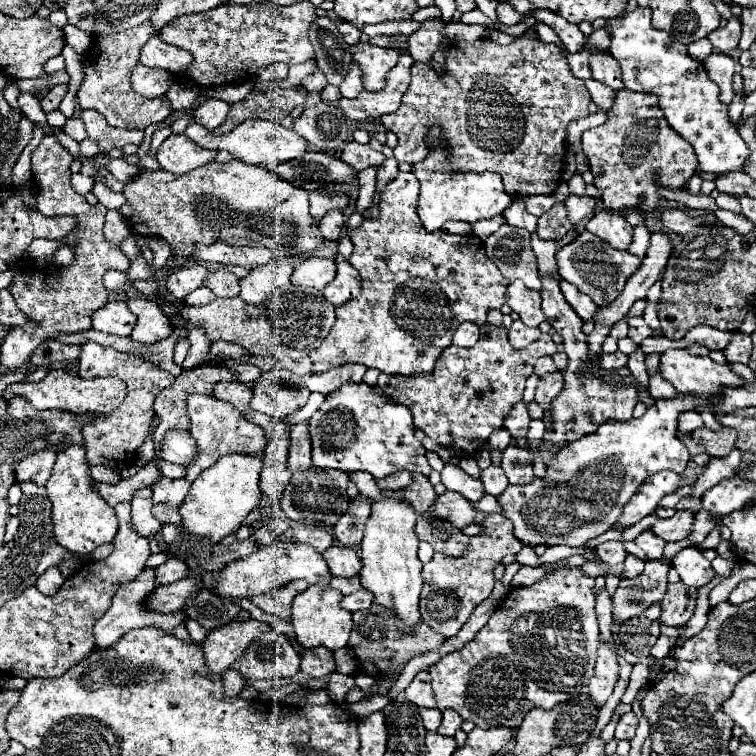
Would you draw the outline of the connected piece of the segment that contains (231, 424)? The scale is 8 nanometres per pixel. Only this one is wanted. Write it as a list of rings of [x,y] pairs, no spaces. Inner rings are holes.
[[[189,395],[187,399],[187,413],[191,419],[191,429],[189,433],[197,441],[197,457],[191,465],[187,465],[187,475],[185,479],[193,481],[203,469],[211,467],[219,457],[227,453],[245,453],[245,455],[261,455],[265,449],[265,437],[263,429],[259,425],[249,423],[235,407],[231,407],[225,401],[219,401],[215,397],[207,395]]]

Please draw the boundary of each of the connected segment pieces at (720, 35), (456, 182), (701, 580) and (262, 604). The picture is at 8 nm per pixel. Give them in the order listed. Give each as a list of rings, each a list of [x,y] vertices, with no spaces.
[[[731,17],[725,27],[719,27],[707,35],[707,39],[717,47],[721,53],[729,53],[731,49],[737,49],[741,37],[741,21],[737,17]]]
[[[437,127],[431,129],[427,143],[433,147],[431,155],[413,165],[413,173],[421,183],[421,193],[419,193],[419,203],[417,203],[417,213],[423,221],[423,227],[427,231],[441,229],[445,221],[467,221],[475,223],[481,219],[491,219],[501,215],[513,201],[509,193],[503,189],[503,179],[499,173],[455,173],[451,171],[451,165],[445,161],[447,157],[447,145],[439,143],[437,139],[441,137],[441,131]]]
[[[685,547],[673,557],[673,567],[677,569],[681,581],[689,587],[701,587],[709,583],[715,575],[711,561],[703,557],[697,547]]]
[[[291,581],[283,587],[277,587],[271,593],[263,593],[257,597],[251,597],[251,603],[255,607],[259,607],[261,611],[265,611],[267,615],[273,615],[281,621],[291,623],[291,605],[295,595],[299,595],[305,587],[309,587],[307,581]]]

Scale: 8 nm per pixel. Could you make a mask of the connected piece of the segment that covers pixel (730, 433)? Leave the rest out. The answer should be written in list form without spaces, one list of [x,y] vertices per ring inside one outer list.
[[[703,427],[703,429],[695,429],[695,431],[691,433],[691,437],[693,437],[699,445],[703,445],[711,457],[725,457],[725,455],[729,455],[731,447],[735,447],[737,433],[735,433],[733,429],[729,429],[729,427],[725,427],[725,429],[719,431],[719,433],[709,431],[709,429]]]

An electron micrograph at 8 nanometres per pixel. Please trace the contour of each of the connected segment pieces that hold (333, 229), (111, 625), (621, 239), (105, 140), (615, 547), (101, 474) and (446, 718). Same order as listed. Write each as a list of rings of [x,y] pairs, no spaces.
[[[329,211],[321,221],[319,227],[323,231],[325,239],[339,239],[345,231],[345,217],[341,211]]]
[[[147,567],[135,581],[119,587],[119,591],[115,593],[113,597],[113,603],[111,607],[107,609],[107,613],[95,623],[93,627],[93,635],[95,635],[95,645],[97,649],[107,649],[111,645],[117,643],[117,639],[121,639],[127,631],[131,629],[137,629],[137,627],[155,627],[155,629],[161,629],[165,631],[167,635],[173,633],[173,629],[181,623],[185,623],[185,615],[181,611],[173,611],[173,613],[159,613],[159,611],[153,611],[145,605],[145,599],[159,587],[157,583],[157,577],[155,577],[155,569],[153,567]]]
[[[599,211],[587,221],[585,229],[595,233],[615,249],[627,249],[631,245],[633,227],[631,223],[627,223],[627,219],[621,213]]]
[[[83,111],[81,119],[87,127],[89,139],[93,139],[101,153],[107,153],[115,147],[123,147],[129,143],[140,146],[145,133],[141,129],[125,129],[125,127],[111,127],[105,117],[97,111]]]
[[[607,541],[607,543],[597,545],[597,555],[607,565],[619,565],[619,563],[625,561],[627,551],[625,551],[625,547],[623,547],[621,541]]]
[[[91,467],[91,479],[101,483],[119,483],[121,475],[119,471],[111,471],[111,467]]]
[[[447,709],[447,711],[443,711],[443,723],[441,723],[441,727],[437,729],[437,733],[439,733],[439,735],[453,737],[455,731],[461,729],[461,723],[463,723],[461,715],[459,715],[457,711],[449,711],[449,709]]]

